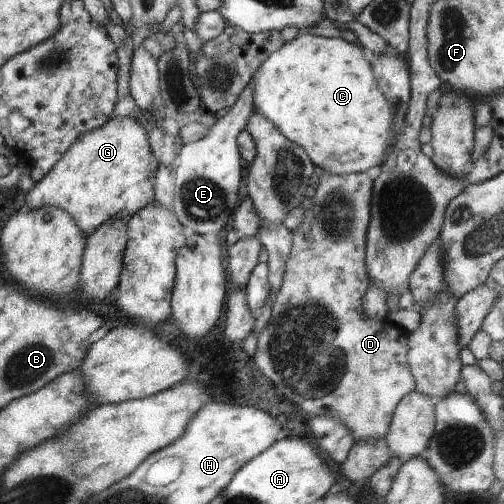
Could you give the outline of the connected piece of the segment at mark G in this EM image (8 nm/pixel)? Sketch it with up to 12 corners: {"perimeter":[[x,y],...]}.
{"perimeter":[[148,126],[82,135],[19,212],[52,205],[82,232],[154,202]]}

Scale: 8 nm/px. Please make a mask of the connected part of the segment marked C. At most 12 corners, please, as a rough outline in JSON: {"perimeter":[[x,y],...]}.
{"perimeter":[[299,32],[254,112],[325,172],[374,173],[393,110],[361,46]]}

